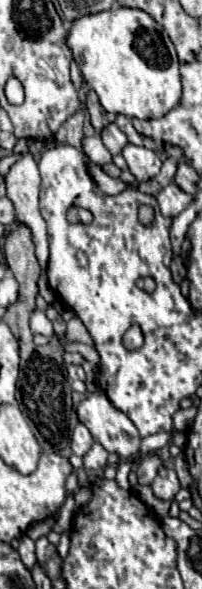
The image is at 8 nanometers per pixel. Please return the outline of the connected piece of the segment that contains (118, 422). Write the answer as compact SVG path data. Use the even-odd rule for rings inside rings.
M104 392L87 393L77 407L77 417L91 431L93 439L109 453L117 453L121 457L137 455L141 439L135 425Z

